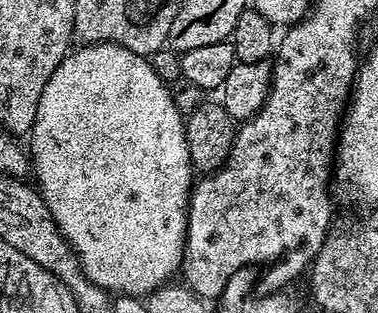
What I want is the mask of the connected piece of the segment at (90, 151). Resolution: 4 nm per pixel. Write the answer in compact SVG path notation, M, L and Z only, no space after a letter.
M94 42L78 45L51 72L43 96L39 96L39 112L35 112L35 124L27 142L31 151L31 174L45 207L55 220L59 232L77 255L81 270L95 285L113 296L148 296L154 290L166 285L174 276L173 269L180 267L185 253L185 233L189 227L189 196L195 185L195 167L185 135L185 118L170 94L170 87L158 76L152 61L146 55L136 54L114 42Z

